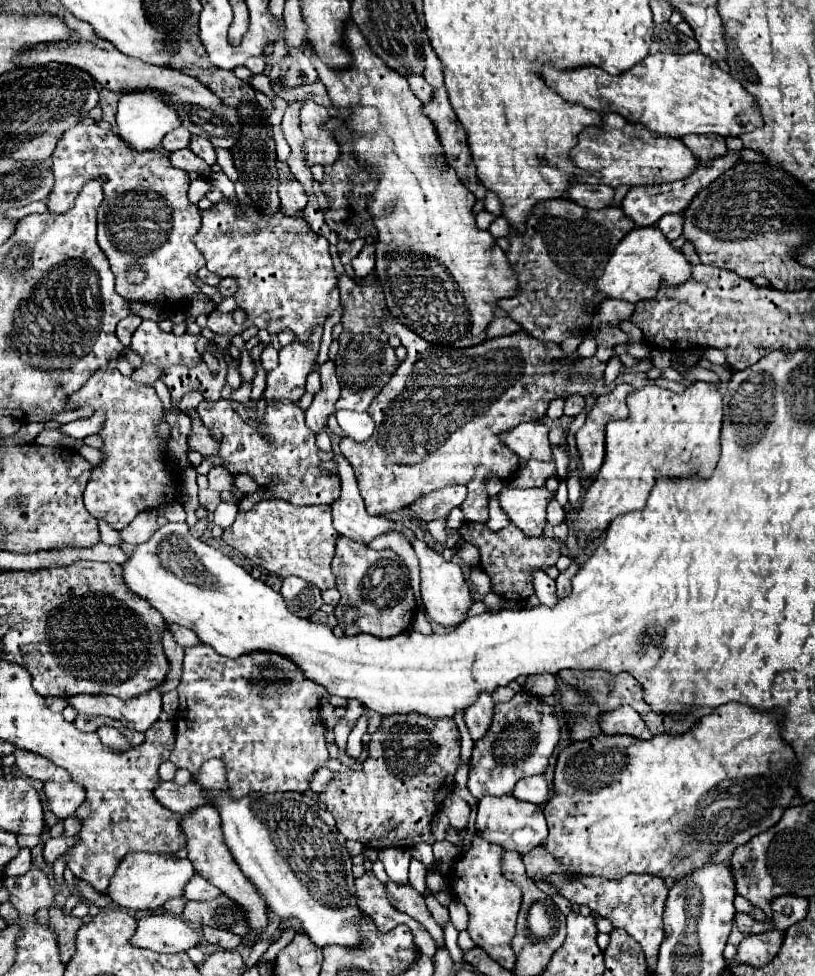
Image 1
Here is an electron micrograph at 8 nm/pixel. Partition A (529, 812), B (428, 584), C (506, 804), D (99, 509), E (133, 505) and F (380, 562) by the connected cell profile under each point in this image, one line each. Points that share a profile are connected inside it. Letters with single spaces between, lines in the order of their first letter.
A C
B
D E
F

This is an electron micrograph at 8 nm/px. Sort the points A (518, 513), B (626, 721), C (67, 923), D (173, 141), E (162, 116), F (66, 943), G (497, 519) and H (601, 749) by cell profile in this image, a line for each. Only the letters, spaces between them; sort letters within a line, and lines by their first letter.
A
B
C F
D
E
G
H

